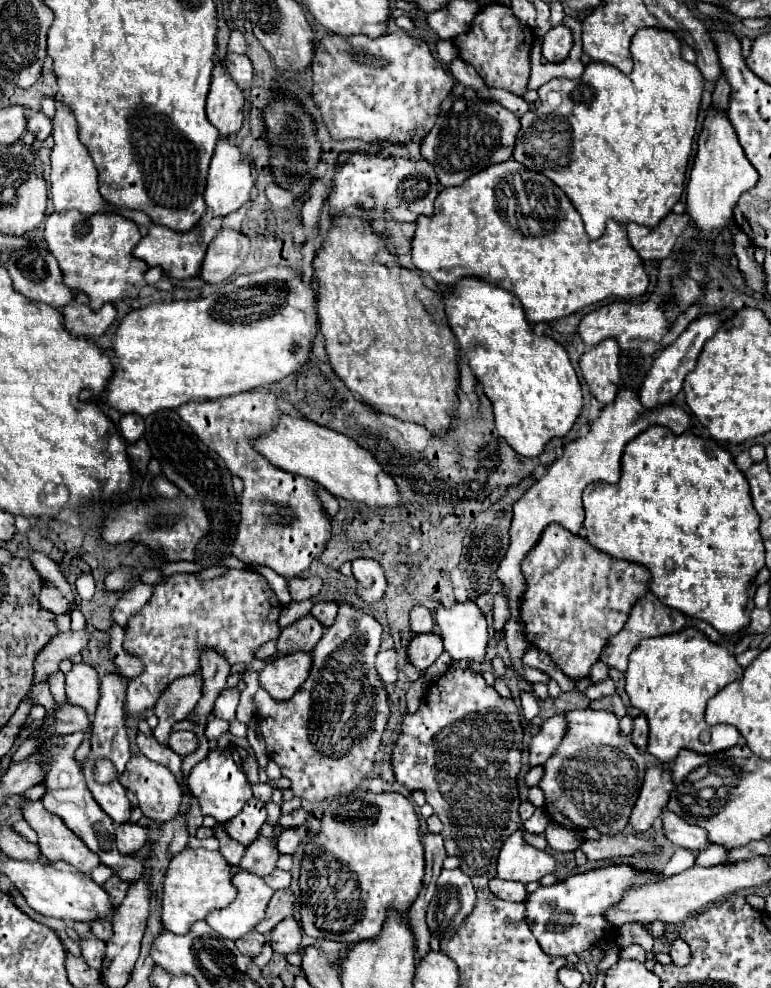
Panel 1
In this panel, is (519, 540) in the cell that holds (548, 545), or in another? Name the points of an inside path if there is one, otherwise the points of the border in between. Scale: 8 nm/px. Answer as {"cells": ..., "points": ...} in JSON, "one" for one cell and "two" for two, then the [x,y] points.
{"cells":"two","points":[[526,582],[521,570],[522,563],[526,559],[527,554],[537,545],[547,526],[559,523],[563,528],[569,530],[571,534],[579,535]]}

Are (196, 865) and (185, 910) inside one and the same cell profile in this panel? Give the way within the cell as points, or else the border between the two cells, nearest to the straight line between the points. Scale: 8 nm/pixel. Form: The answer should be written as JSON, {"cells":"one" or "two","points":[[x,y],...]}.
{"cells":"one","points":[[194,888]]}

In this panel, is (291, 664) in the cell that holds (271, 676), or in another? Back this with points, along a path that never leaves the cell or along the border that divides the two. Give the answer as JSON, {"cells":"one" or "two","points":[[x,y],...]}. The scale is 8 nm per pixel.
{"cells":"one","points":[[271,677]]}

